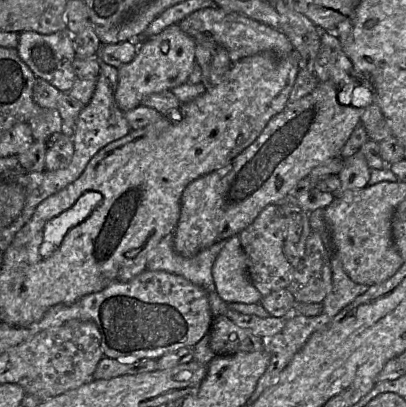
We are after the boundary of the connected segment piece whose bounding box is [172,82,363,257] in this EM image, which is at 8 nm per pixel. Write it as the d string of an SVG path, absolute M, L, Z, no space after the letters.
M319 82L317 87L300 100L288 102L284 110L267 123L257 139L225 167L192 181L181 196L181 211L172 233L177 253L192 257L220 241L239 235L269 205L281 203L297 183L323 163L337 158L354 129L360 124L363 108L342 105L332 82Z

